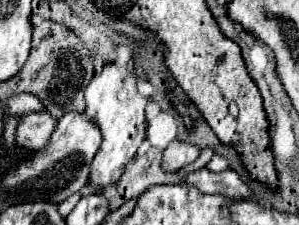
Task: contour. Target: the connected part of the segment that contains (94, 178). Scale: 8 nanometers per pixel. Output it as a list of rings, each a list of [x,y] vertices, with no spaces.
[[[105,64],[101,74],[93,76],[89,86],[85,88],[85,102],[87,102],[85,114],[89,116],[91,122],[95,122],[95,126],[101,130],[101,136],[103,136],[103,142],[101,142],[101,146],[91,162],[91,170],[89,170],[89,184],[95,190],[117,184],[117,180],[125,172],[125,166],[129,164],[129,160],[135,156],[141,142],[145,140],[145,128],[147,128],[145,106],[147,106],[149,98],[141,96],[137,92],[139,76],[141,74],[137,74],[137,72],[133,72],[133,74],[123,72],[121,66],[117,66],[117,64]]]

